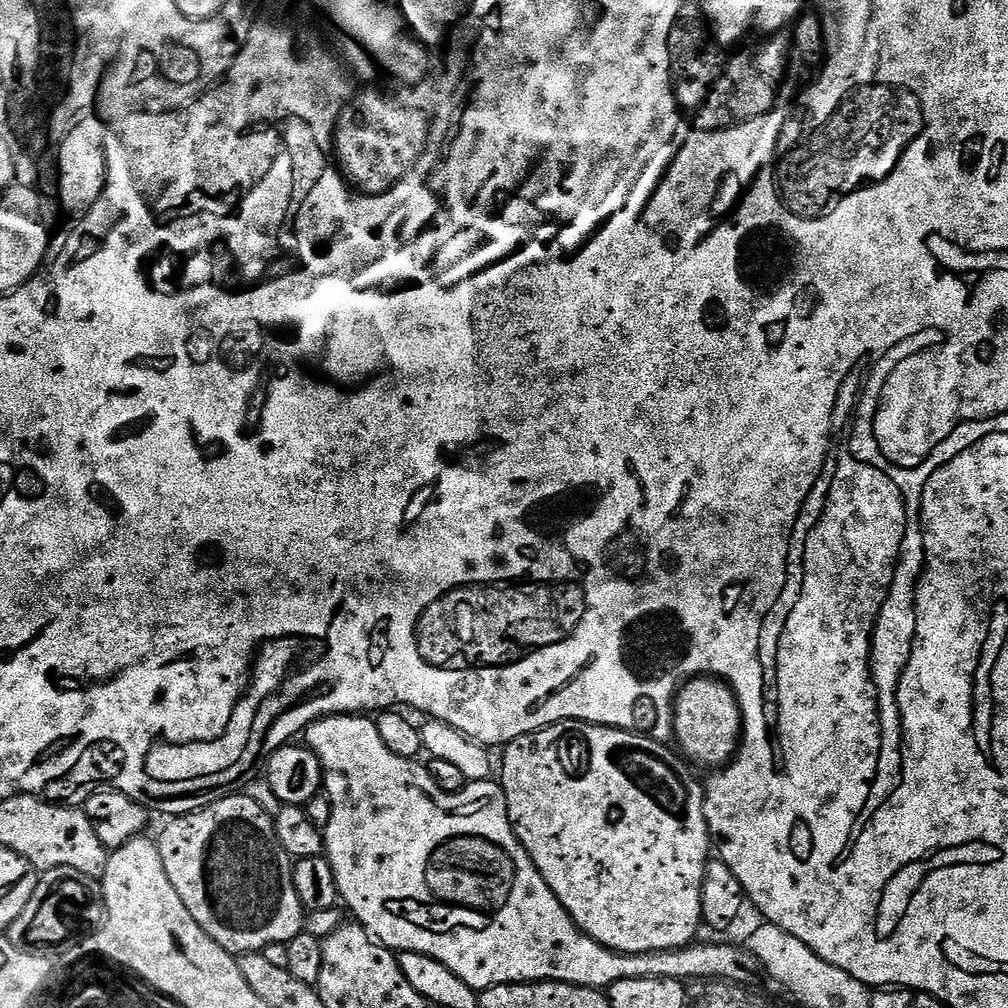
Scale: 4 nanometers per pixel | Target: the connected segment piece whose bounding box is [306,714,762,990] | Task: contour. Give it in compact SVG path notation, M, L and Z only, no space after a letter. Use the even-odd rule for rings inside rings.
M349 714L347 716L328 716L324 720L316 720L313 724L309 724L308 731L306 733L306 747L309 752L312 752L317 759L320 760L320 770L322 773L322 792L323 795L329 802L330 806L330 820L329 824L322 831L324 837L324 850L323 855L326 857L328 864L332 867L332 873L334 874L334 882L336 883L336 891L339 899L342 901L343 907L349 912L352 911L351 919L357 924L361 924L364 927L365 932L374 940L379 940L385 948L391 948L393 952L399 954L401 952L416 952L418 955L429 956L430 958L442 962L442 966L446 966L446 970L450 970L462 978L462 982L466 982L466 986L475 988L477 990L483 990L485 988L493 988L499 984L538 984L541 982L551 982L553 984L572 984L576 988L594 988L597 990L607 990L612 987L613 984L622 982L623 980L679 980L681 982L727 982L730 984L738 984L742 988L749 990L757 987L756 983L759 982L760 976L762 980L762 969L760 967L760 959L757 956L753 956L748 951L747 947L740 946L735 948L732 944L700 944L701 942L693 943L687 948L680 948L677 952L651 952L650 954L640 954L638 956L625 956L623 952L611 952L609 948L602 947L598 942L594 942L592 938L584 933L570 918L570 914L562 906L560 899L554 895L550 890L550 886L542 878L542 874L534 866L534 862L528 857L528 852L520 844L520 839L516 837L516 832L512 828L512 823L508 817L508 807L506 806L506 794L503 788L500 787L499 783L495 779L489 778L486 780L478 780L469 783L465 787L463 792L457 792L454 796L447 796L445 792L440 791L439 786L434 782L434 778L428 773L427 767L422 763L417 762L412 758L405 758L398 756L388 749L386 744L382 742L382 738L378 734L376 729L376 720L369 718L364 714Z

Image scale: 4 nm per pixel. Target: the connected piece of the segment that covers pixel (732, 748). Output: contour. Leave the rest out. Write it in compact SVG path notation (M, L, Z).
M697 677L687 682L673 707L673 735L683 750L681 753L691 763L712 768L708 770L730 764L739 751L743 735L743 716L731 687L711 677Z

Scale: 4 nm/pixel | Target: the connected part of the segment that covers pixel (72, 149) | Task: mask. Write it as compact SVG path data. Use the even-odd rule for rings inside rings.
M95 113L81 116L63 137L58 148L58 198L63 210L73 216L81 216L94 206L94 203L105 188L106 162L105 162L105 134L107 125L105 121L96 117Z

